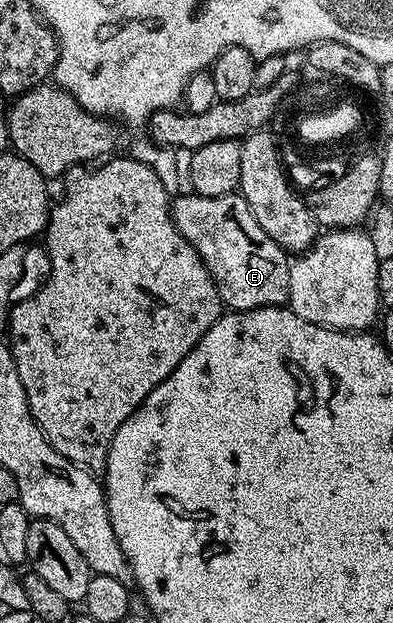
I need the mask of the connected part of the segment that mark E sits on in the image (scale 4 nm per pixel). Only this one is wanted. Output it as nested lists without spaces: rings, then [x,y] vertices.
[[[194,193],[186,194],[180,194],[178,196],[180,199],[176,198],[172,202],[171,219],[175,222],[175,227],[181,233],[181,237],[185,237],[185,241],[189,241],[193,245],[193,249],[197,249],[201,261],[207,266],[211,276],[215,278],[215,284],[219,290],[219,296],[224,308],[232,311],[252,311],[253,309],[261,309],[262,307],[284,306],[287,303],[287,294],[289,293],[289,269],[291,268],[292,260],[289,258],[288,252],[283,251],[281,245],[277,245],[277,241],[273,241],[273,237],[269,237],[269,233],[265,233],[265,229],[261,229],[261,225],[257,225],[257,217],[253,217],[253,213],[242,195],[236,193],[234,195],[226,195],[225,197],[201,197]]]

